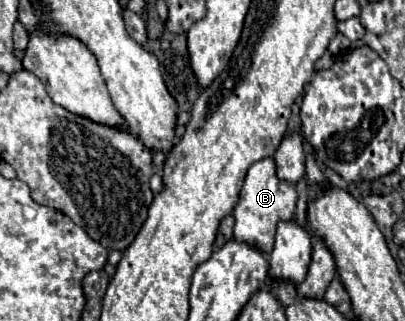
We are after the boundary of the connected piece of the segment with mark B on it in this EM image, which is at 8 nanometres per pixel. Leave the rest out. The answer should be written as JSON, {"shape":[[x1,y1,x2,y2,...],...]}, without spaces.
{"shape":[[264,157,260,161,256,161,246,175,244,187,240,191,240,199,234,207,234,235,238,241,246,241,252,243,256,247,260,247,264,253,268,253,274,245,274,233,276,233,276,223,282,219,292,219,294,209,296,209,296,201,298,201,298,193,296,193,296,185,282,181,276,177,276,165,272,157]]}

